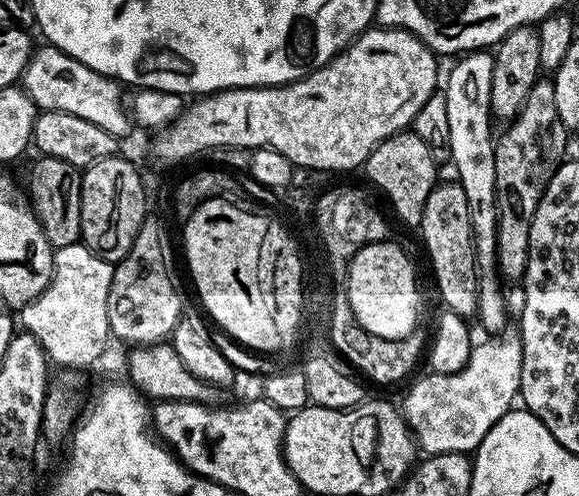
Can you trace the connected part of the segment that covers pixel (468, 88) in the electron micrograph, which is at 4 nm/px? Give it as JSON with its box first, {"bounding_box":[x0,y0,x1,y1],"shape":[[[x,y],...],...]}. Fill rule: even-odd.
{"bounding_box":[443,50,496,256],"shape":[[[487,50],[461,54],[448,71],[448,84],[443,84],[446,97],[446,114],[450,125],[448,155],[456,166],[455,178],[462,193],[466,193],[466,205],[470,209],[470,225],[474,246],[481,256],[491,256],[496,250],[496,174],[494,161],[494,131],[492,135],[492,110],[490,89],[492,88],[492,55]]]}

